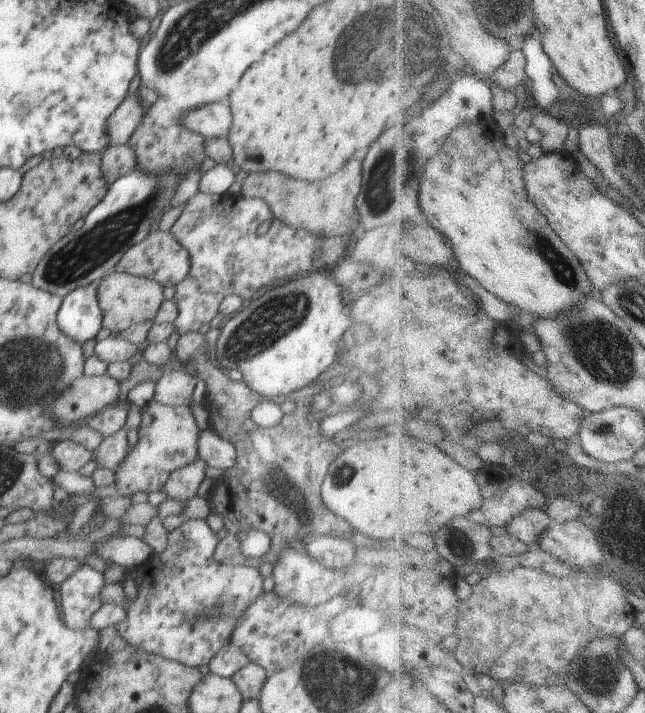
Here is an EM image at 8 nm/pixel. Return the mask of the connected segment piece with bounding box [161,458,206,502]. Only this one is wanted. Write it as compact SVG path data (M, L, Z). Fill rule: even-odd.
M196 459L193 463L174 471L161 490L167 498L187 502L196 496L198 487L204 480L206 464L202 459Z

